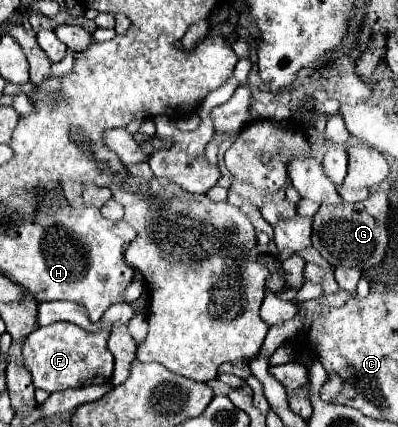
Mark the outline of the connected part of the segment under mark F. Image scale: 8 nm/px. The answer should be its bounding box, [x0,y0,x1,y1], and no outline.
[24,323,114,393]

